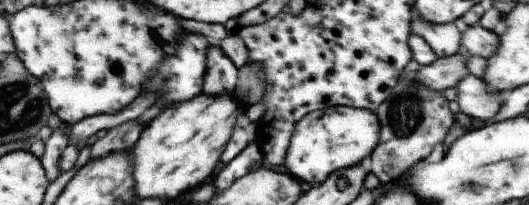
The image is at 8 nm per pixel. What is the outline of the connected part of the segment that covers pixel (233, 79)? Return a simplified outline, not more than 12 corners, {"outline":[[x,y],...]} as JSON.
{"outline":[[212,41],[205,95],[231,95],[239,70]]}

